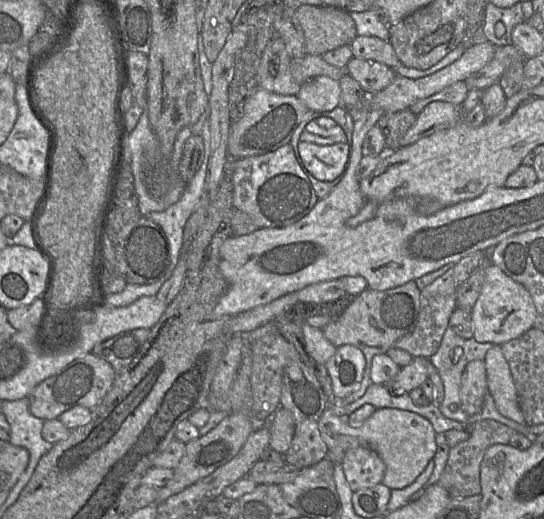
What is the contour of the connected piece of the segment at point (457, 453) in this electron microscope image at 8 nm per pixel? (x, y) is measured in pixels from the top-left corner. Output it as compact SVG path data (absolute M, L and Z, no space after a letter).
M484 420L469 426L470 437L450 448L448 459L445 468L440 476L438 484L442 486L448 493L451 499L460 499L465 497L480 494L480 464L484 457L486 450L495 444L509 444L511 438L515 435L516 431L507 427L506 425L494 420Z

